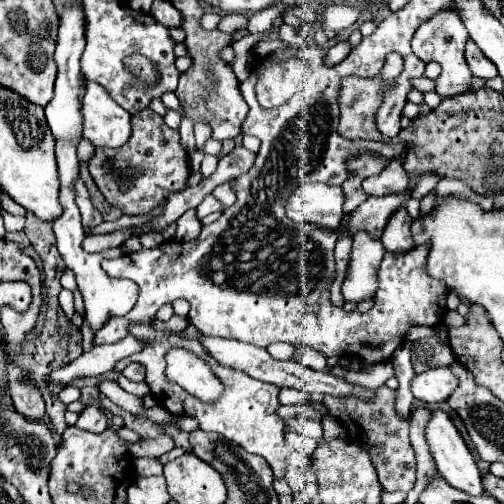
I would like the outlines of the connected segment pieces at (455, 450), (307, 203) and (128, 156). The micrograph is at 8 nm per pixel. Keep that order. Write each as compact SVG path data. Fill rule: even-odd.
M433 410L431 412L431 420L429 424L425 426L425 440L427 440L427 446L433 454L433 460L437 464L437 470L441 472L441 476L453 486L453 488L459 488L459 490L465 490L469 494L481 494L483 492L483 486L481 486L481 474L479 474L479 468L477 468L477 462L469 450L469 446L465 444L461 432L457 430L455 422L451 420L451 416L445 412L445 410Z
M303 184L285 204L285 212L295 222L309 222L325 228L339 228L345 194L341 186Z
M151 108L135 114L131 126L131 138L121 150L109 150L105 146L95 148L95 154L89 160L89 172L111 206L117 206L123 214L137 216L153 210L167 194L183 190L189 178L189 164L187 154L179 144L179 132L165 126L163 118Z

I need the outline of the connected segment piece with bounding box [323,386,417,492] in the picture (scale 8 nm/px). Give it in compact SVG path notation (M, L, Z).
M379 386L373 390L373 394L377 394L373 402L365 402L361 398L333 398L333 396L325 396L323 402L329 414L335 416L347 430L349 440L353 440L355 444L365 444L377 468L381 486L389 492L409 492L415 482L415 464L417 464L413 446L409 442L409 422L401 420L393 408L395 390Z

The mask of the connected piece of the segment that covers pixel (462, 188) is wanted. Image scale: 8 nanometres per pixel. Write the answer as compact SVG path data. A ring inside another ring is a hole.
M441 178L441 182L435 186L435 190L437 190L437 200L447 194L463 198L467 192L473 192L465 180L457 180L457 178Z

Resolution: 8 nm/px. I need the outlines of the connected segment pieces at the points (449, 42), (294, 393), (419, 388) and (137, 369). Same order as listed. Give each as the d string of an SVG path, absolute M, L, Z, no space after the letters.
M441 10L441 14L435 14L433 18L429 18L429 22L423 22L417 32L413 34L413 40L411 40L411 46L413 46L413 52L423 60L423 62L439 62L441 64L441 74L437 78L437 92L447 98L447 96L455 96L455 94L461 94L467 90L469 86L469 80L471 80L471 70L465 62L465 56L463 56L463 48L465 48L465 42L467 42L469 34L461 22L461 18L453 12L453 10Z
M283 388L283 390L279 392L279 402L281 402L281 404L305 404L307 398L305 398L305 394L299 392L299 390Z
M449 368L425 370L421 374L415 374L411 382L413 396L425 404L447 400L455 390L455 386L457 386L457 378L451 374Z
M129 364L127 368L123 368L121 374L123 374L125 378L133 380L133 382L143 382L143 378L145 378L145 370L143 370L139 364Z

